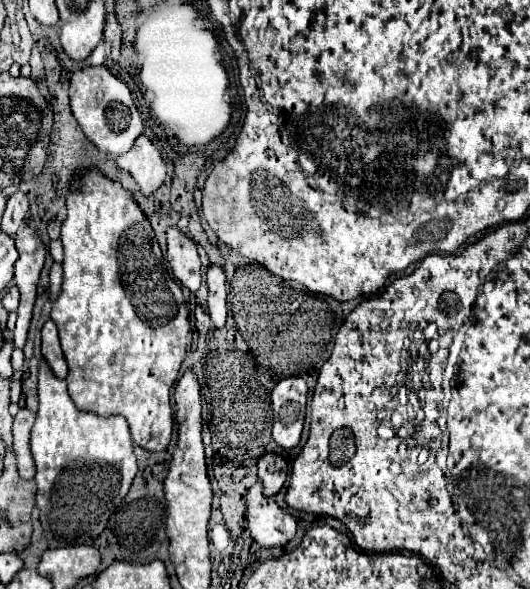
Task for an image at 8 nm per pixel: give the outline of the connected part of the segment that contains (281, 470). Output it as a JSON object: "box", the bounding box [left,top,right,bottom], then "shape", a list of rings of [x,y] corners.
{"box":[258,454,288,496],"shape":[[[264,454],[258,460],[258,478],[264,486],[266,496],[274,496],[280,492],[288,476],[288,464],[280,454]]]}

